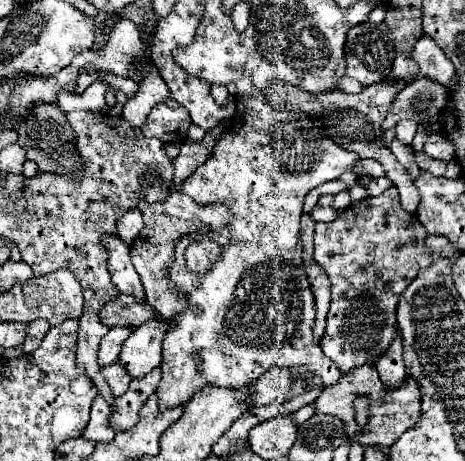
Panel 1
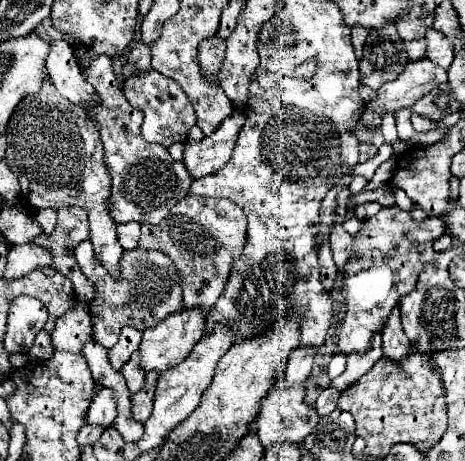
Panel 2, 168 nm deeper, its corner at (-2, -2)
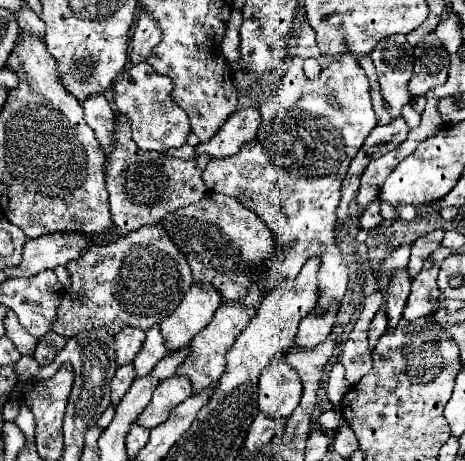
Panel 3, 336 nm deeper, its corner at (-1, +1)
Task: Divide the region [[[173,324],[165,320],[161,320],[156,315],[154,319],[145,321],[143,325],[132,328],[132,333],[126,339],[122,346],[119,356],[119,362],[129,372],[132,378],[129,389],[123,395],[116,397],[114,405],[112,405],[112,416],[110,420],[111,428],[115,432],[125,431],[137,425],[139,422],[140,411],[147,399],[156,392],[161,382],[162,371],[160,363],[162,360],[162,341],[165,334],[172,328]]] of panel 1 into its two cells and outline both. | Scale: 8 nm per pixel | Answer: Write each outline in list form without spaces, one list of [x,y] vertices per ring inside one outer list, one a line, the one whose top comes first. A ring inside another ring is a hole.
[[[154,319],[145,321],[143,325],[132,328],[132,333],[122,346],[119,362],[134,379],[146,377],[153,368],[160,366],[162,360],[162,341],[173,324]]]
[[[160,366],[155,367],[146,377],[132,378],[127,392],[115,398],[110,420],[111,428],[115,432],[125,431],[137,425],[141,409],[152,393],[156,392],[161,377]]]

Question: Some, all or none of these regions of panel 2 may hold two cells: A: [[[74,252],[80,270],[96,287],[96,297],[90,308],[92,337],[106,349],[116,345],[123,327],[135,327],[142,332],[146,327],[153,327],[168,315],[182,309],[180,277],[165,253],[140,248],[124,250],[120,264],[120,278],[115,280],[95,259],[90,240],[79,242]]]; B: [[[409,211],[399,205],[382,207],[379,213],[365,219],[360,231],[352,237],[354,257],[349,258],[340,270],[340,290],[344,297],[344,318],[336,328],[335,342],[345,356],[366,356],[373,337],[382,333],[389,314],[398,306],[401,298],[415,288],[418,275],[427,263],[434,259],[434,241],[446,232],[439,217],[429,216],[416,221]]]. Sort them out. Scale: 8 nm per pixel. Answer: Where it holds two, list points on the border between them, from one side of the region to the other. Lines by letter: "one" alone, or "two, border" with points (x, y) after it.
A: one
B: one

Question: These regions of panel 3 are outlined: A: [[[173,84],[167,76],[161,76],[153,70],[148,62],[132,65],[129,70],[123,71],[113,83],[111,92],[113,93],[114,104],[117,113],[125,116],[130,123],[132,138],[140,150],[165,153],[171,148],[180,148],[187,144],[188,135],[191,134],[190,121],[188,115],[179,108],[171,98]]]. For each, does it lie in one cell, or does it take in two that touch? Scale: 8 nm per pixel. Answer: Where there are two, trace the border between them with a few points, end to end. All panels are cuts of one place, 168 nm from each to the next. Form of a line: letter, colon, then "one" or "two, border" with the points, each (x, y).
A: one

